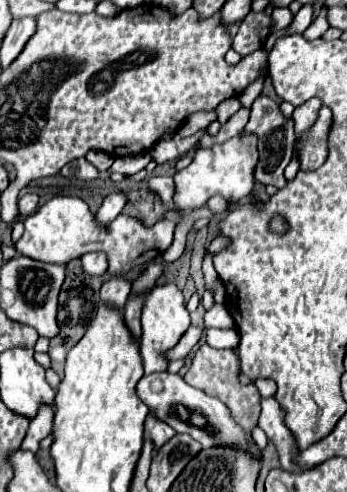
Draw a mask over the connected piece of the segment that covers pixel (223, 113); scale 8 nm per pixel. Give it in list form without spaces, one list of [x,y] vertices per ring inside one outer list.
[[[228,98],[228,100],[224,100],[224,102],[220,102],[218,106],[216,106],[216,114],[218,114],[218,122],[220,124],[224,124],[238,108],[240,108],[242,104],[240,104],[240,100],[238,98]]]

